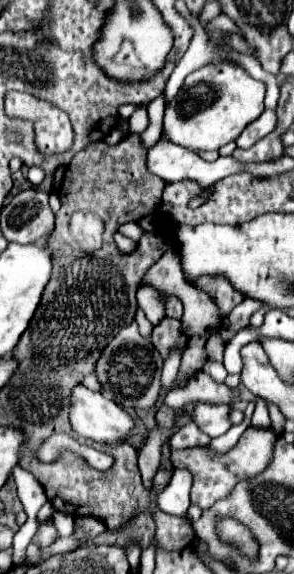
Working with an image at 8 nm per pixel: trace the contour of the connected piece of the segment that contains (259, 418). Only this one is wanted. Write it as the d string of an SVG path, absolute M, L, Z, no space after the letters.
M262 398L256 400L256 410L252 414L252 426L270 426L270 418L268 418L266 404Z

